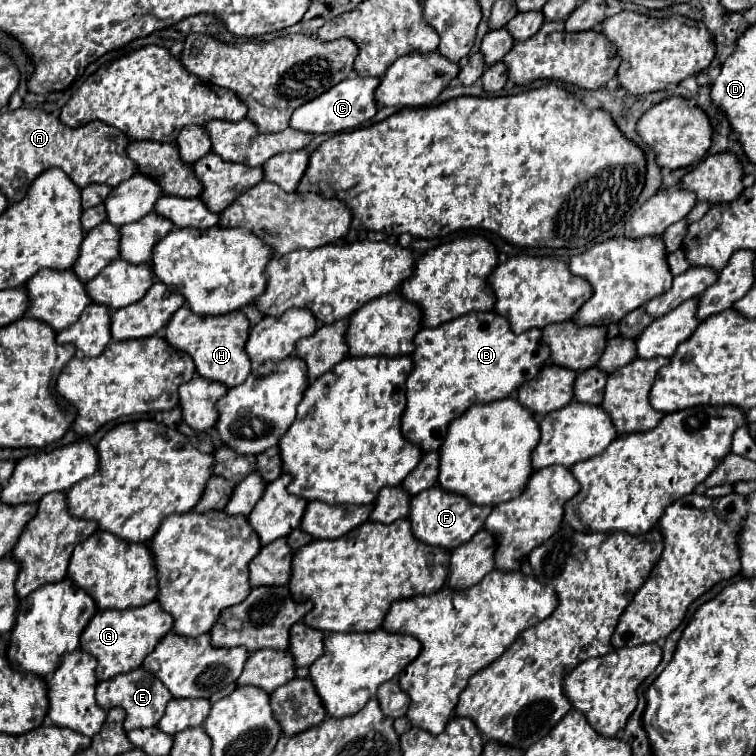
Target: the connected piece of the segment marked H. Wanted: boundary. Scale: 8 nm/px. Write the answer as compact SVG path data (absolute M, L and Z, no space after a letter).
M180 307L176 315L170 319L170 323L166 325L166 341L176 349L186 351L194 359L196 371L202 377L220 381L228 387L236 387L244 383L246 377L250 375L252 361L244 349L248 341L248 333L250 333L250 321L242 311L210 317L210 315L196 315L190 309Z

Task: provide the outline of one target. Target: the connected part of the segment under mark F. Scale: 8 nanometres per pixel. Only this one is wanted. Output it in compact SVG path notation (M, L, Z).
M436 485L412 497L410 505L412 533L426 545L456 549L458 545L470 541L484 527L484 521L492 513L492 509L494 505L474 505L466 497L462 499L462 495L454 495L452 491L446 491Z

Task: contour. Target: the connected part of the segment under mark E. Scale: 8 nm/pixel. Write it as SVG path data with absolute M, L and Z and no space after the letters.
M140 667L140 669L134 669L130 673L116 675L108 681L100 681L98 689L96 689L96 699L98 699L98 705L106 711L110 707L122 707L126 711L124 727L126 727L126 731L132 731L136 727L142 727L142 729L144 727L154 727L160 721L160 717L164 715L166 703L172 699L172 695L162 685L162 681L158 677L154 677L154 673Z

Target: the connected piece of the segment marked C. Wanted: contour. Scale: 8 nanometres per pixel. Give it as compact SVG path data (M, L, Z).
M352 75L342 83L338 83L338 87L332 87L330 91L326 91L326 95L320 95L318 99L312 99L310 103L304 103L302 107L298 107L298 111L294 111L292 115L290 127L306 133L338 133L346 129L358 129L362 123L370 121L378 111L378 105L374 99L374 91L378 85L380 85L378 77Z

